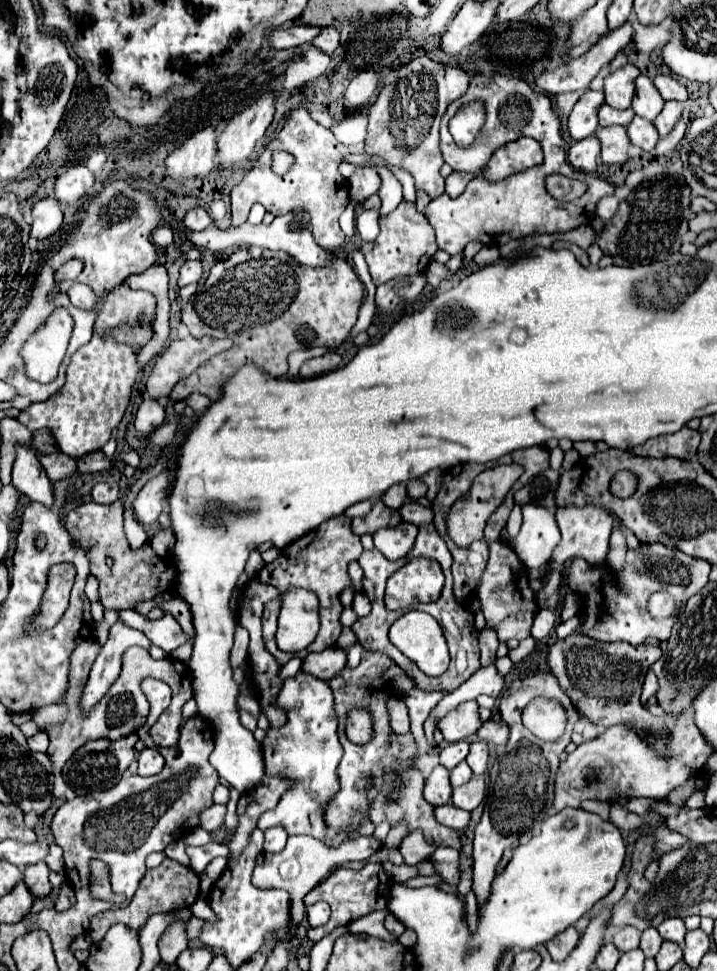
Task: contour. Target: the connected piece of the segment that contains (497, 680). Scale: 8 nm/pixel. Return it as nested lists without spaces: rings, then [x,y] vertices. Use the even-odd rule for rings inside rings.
[[[486,667],[486,669],[478,669],[466,683],[462,683],[462,687],[458,687],[456,691],[448,693],[430,713],[430,717],[424,723],[424,733],[426,733],[426,741],[428,745],[432,745],[432,733],[434,733],[434,723],[446,715],[446,711],[450,711],[452,707],[456,707],[458,703],[476,699],[478,695],[490,695],[490,697],[498,697],[504,689],[504,677],[498,675],[496,667]]]

